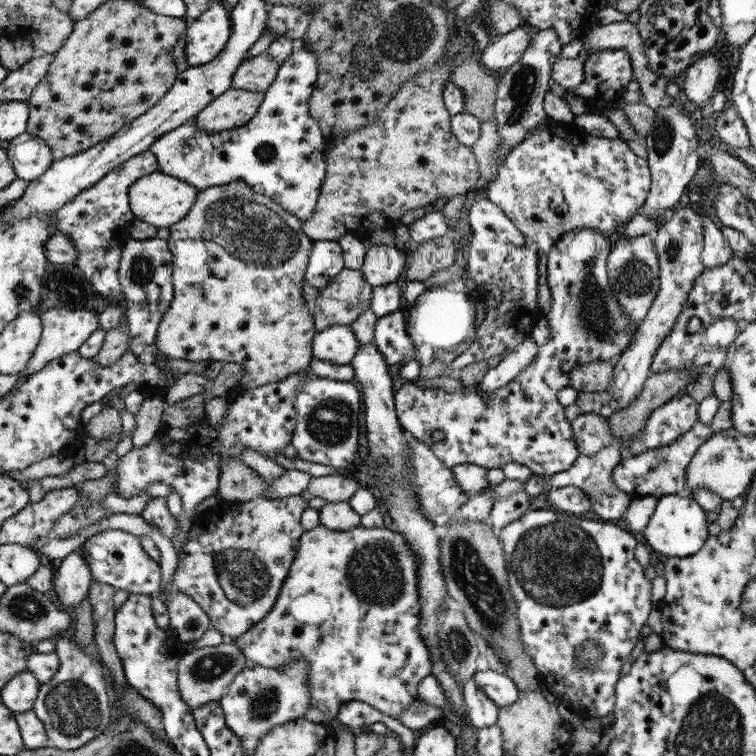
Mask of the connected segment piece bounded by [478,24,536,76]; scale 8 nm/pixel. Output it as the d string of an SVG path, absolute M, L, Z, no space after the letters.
M525 24L523 27L520 26L498 36L478 55L480 64L491 74L499 76L518 62L521 54L530 45L534 31L536 27L529 27Z

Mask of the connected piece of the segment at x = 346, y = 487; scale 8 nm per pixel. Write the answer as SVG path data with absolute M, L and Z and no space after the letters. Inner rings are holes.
M326 475L312 477L308 483L307 492L311 498L320 497L330 502L346 502L359 490L355 479L342 475Z

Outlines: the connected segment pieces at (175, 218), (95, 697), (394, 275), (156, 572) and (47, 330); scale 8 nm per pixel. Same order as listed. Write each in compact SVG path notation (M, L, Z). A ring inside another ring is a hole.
M158 170L138 178L128 190L128 199L130 199L131 211L136 218L157 229L170 228L188 216L193 205L197 202L199 192L198 187Z
M73 636L56 638L53 643L56 644L54 650L61 658L61 668L50 681L41 684L33 711L45 724L50 747L75 751L107 730L108 721L114 715L109 684L106 683L103 664L78 647Z
M380 243L368 248L361 271L366 282L378 288L388 282L397 282L404 266L405 256L400 248Z
M102 530L89 538L80 549L86 551L92 580L111 584L120 592L158 594L161 588L161 566L144 551L140 539L124 530Z
M48 310L41 314L41 322L44 324L44 333L42 334L37 352L33 354L29 362L28 370L22 374L23 379L33 376L46 368L51 361L56 361L69 353L77 353L77 350L89 340L89 337L96 332L98 328L98 318L96 313L86 310Z

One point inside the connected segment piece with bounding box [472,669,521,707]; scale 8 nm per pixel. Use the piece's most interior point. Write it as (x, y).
(499, 687)

